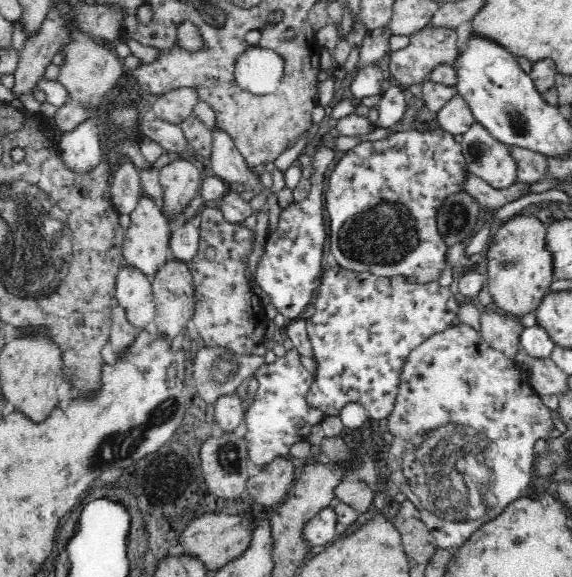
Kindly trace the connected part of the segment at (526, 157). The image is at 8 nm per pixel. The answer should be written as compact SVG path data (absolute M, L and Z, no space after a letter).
M508 145L509 154L517 163L517 181L526 184L535 184L545 180L547 174L546 156L528 148Z

